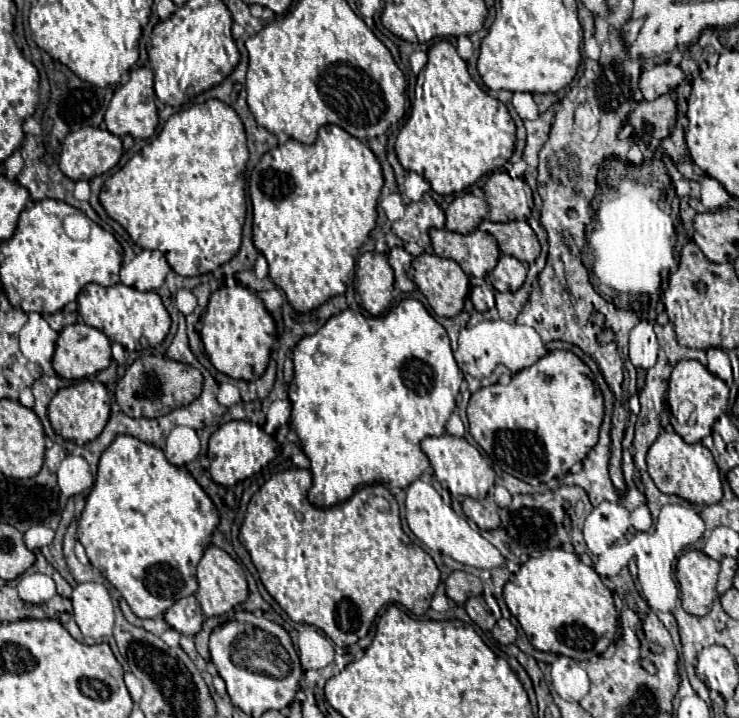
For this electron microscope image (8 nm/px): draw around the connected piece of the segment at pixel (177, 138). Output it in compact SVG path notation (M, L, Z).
M208 100L172 114L162 132L106 180L100 202L108 216L130 234L136 246L160 250L178 276L202 276L230 262L240 250L246 216L242 176L246 162L248 148L242 120L224 102Z

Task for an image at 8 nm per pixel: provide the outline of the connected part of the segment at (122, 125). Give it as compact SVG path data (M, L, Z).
M150 68L132 70L126 84L122 84L110 100L110 106L104 114L106 128L118 138L122 138L126 134L132 138L150 138L158 126L154 100L156 100L156 96L154 96L154 86L152 86L152 70Z

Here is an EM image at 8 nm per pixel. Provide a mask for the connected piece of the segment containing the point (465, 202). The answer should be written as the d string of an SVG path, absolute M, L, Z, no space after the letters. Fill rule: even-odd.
M462 194L446 210L446 228L458 234L470 234L488 216L488 204L474 194Z

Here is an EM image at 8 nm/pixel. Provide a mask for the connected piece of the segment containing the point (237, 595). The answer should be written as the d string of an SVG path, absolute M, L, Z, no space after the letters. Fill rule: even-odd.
M208 546L202 560L198 562L198 590L196 590L196 600L202 606L202 612L206 616L220 616L232 610L236 604L244 602L248 598L248 584L244 570L236 560L232 560L222 548Z

